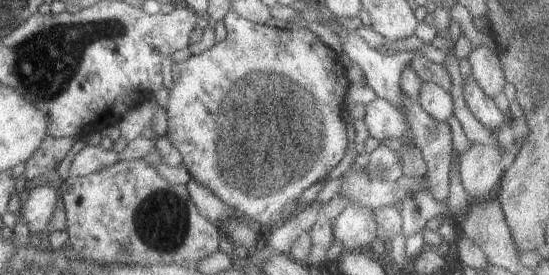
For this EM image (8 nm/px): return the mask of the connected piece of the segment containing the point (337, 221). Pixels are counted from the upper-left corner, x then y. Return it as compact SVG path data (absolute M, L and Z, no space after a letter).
M350 203L335 218L332 224L333 239L339 241L348 252L361 251L376 236L377 225L371 209Z

